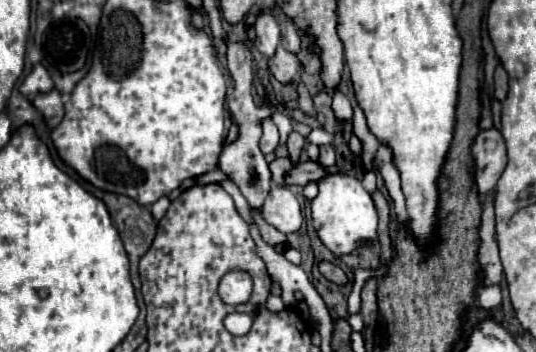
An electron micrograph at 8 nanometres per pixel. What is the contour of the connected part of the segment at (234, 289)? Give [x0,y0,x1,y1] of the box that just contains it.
[218,272,252,304]

